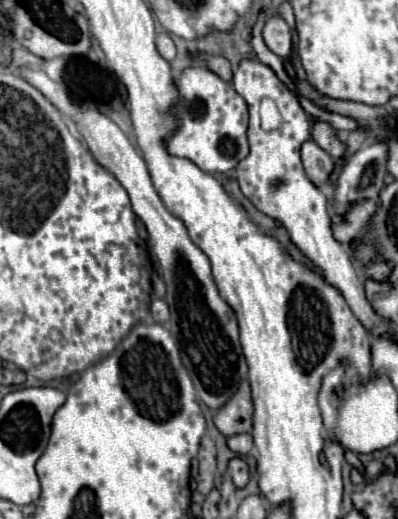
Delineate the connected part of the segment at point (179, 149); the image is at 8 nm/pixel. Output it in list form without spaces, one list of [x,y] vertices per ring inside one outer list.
[[[204,66],[186,68],[176,84],[180,88],[182,102],[178,104],[180,128],[168,140],[168,152],[192,160],[200,170],[220,174],[232,170],[242,158],[248,156],[248,108],[246,100],[238,96],[230,82],[224,82]]]

